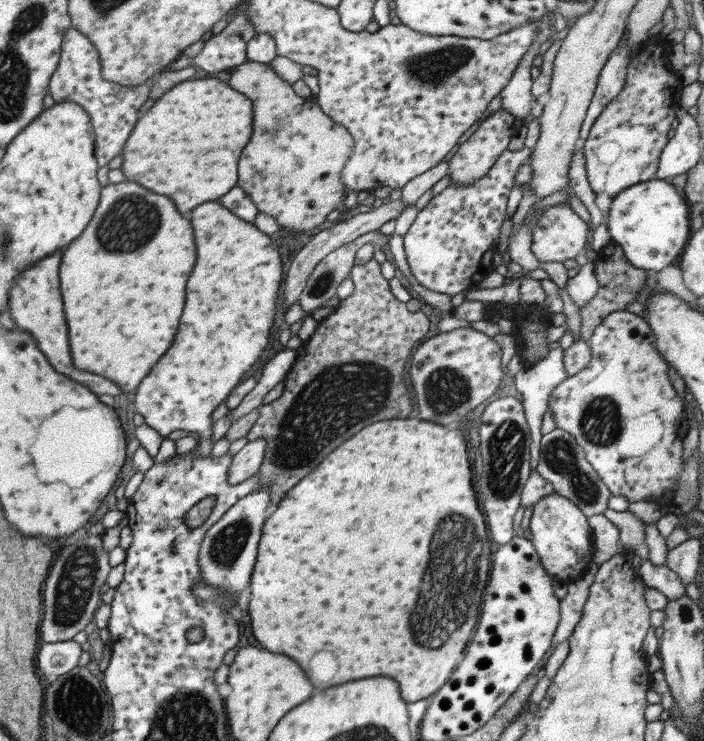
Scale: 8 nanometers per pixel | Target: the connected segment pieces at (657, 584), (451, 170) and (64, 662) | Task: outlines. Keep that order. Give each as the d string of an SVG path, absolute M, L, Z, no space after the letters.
M642 559L637 572L646 586L659 590L670 601L686 595L680 577L665 564L656 566L650 559Z
M502 107L482 120L469 140L461 144L458 152L450 160L447 175L452 179L452 184L460 187L460 185L472 185L474 181L482 179L494 167L494 163L500 159L502 152L508 149L510 140L518 134L521 126L520 120Z
M68 641L40 647L36 654L36 666L46 680L44 684L53 684L59 676L76 668L82 652L80 646Z

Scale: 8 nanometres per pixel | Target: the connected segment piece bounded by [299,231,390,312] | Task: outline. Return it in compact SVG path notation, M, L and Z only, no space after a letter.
M372 231L356 240L344 244L325 256L313 270L306 287L299 296L299 303L304 312L313 312L320 306L324 306L326 300L339 293L339 286L349 277L354 266L356 252L371 243L374 248L380 248L388 242L390 236L384 236L379 231Z

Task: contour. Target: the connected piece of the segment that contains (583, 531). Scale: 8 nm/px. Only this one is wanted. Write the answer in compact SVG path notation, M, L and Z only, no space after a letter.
M552 492L533 504L529 528L541 563L555 580L564 583L577 580L593 561L592 531L587 516L569 498Z

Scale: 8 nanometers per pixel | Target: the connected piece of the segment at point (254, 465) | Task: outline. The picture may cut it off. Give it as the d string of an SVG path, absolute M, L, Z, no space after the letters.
M261 436L248 443L234 455L230 463L227 481L228 484L236 486L244 482L247 478L259 472L262 460L264 460L265 438Z

